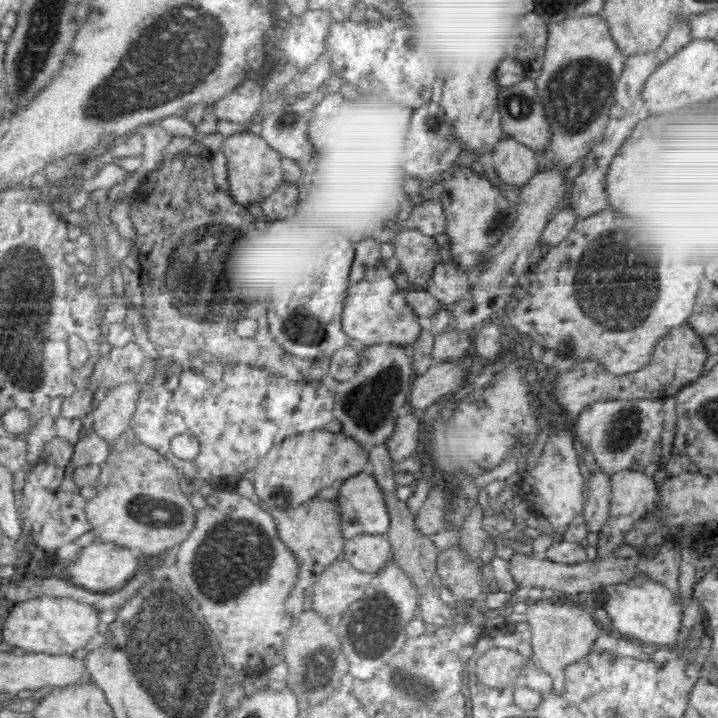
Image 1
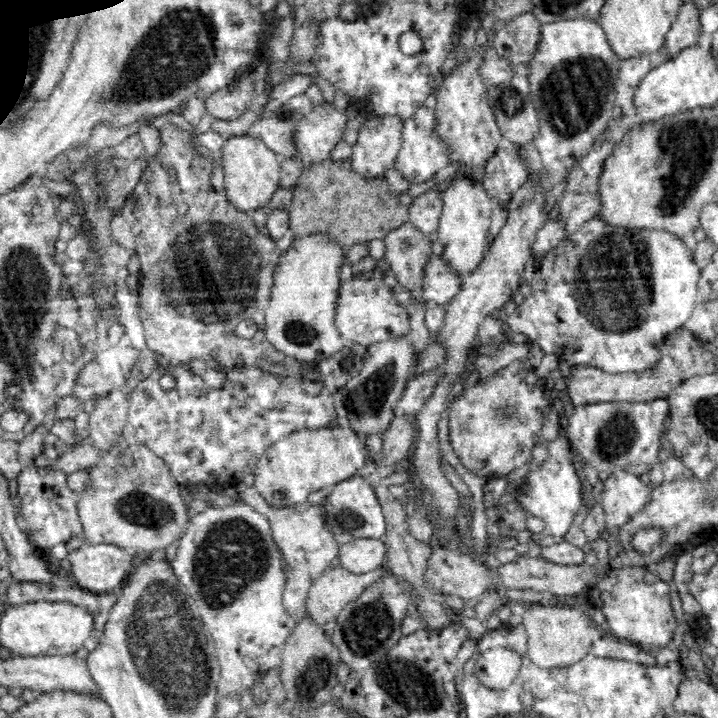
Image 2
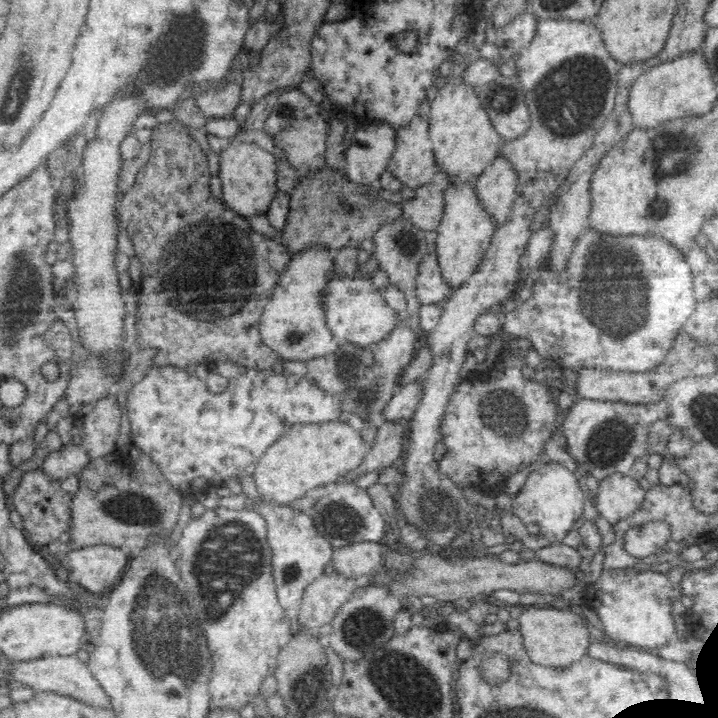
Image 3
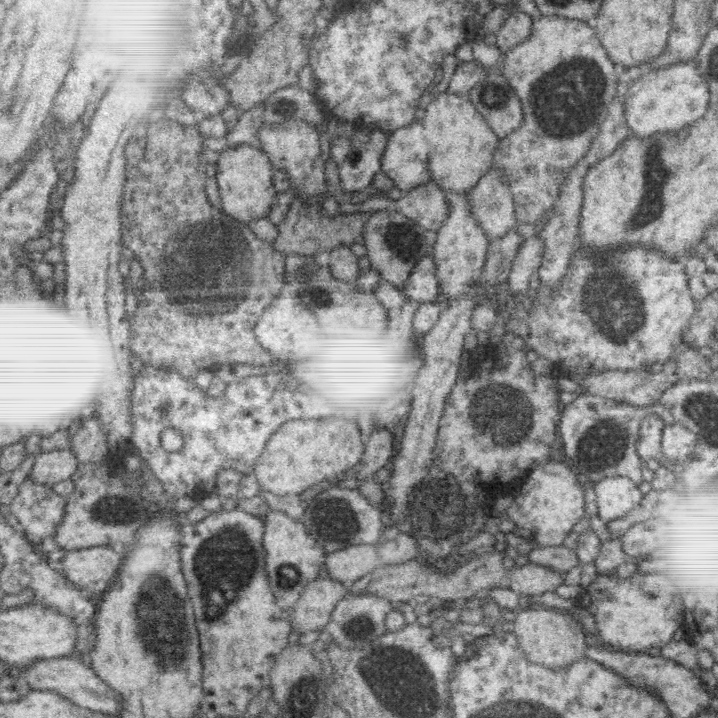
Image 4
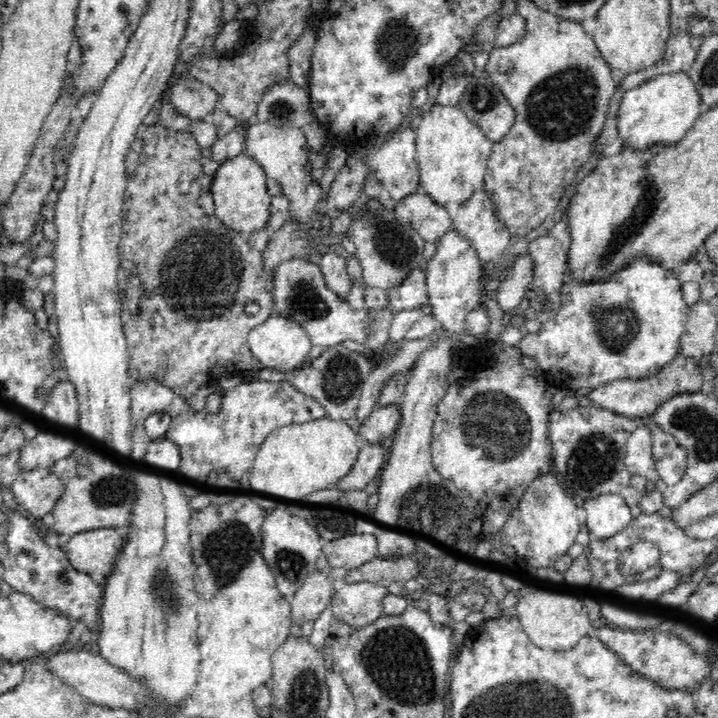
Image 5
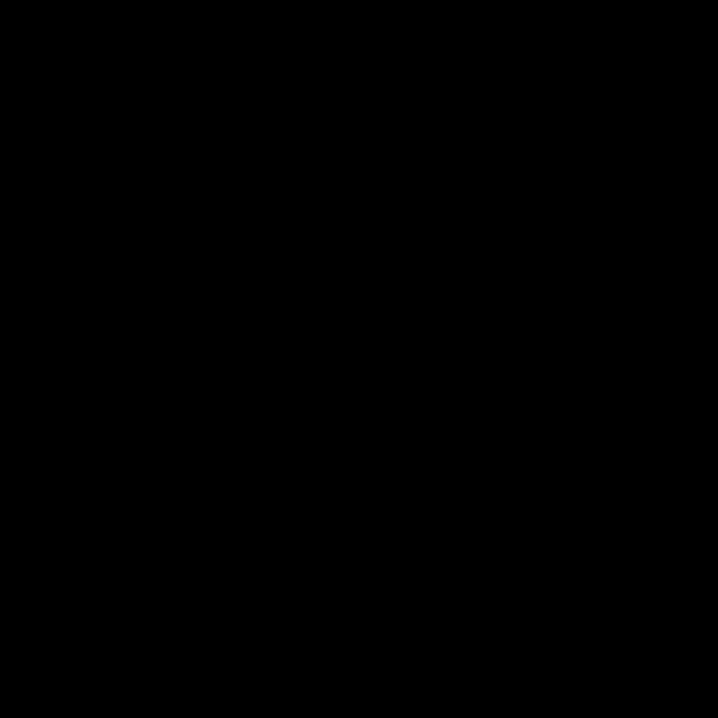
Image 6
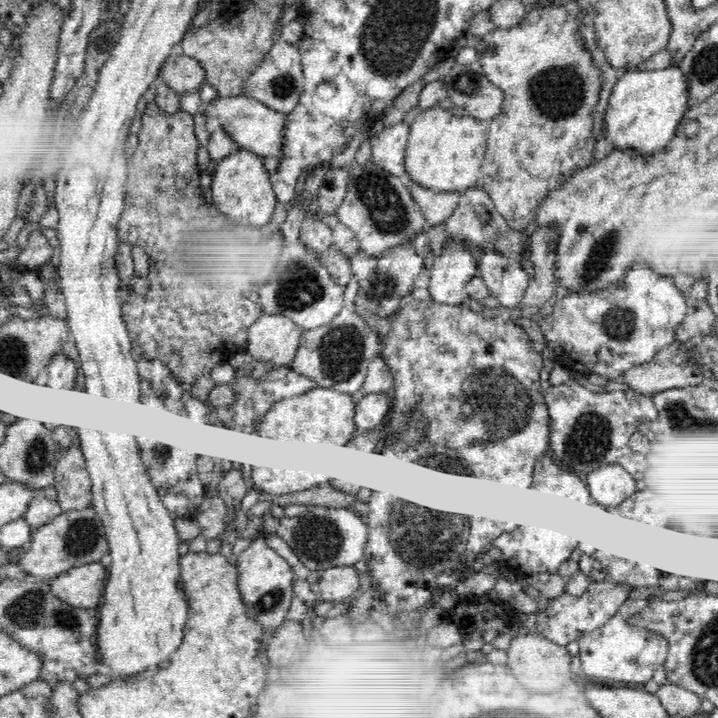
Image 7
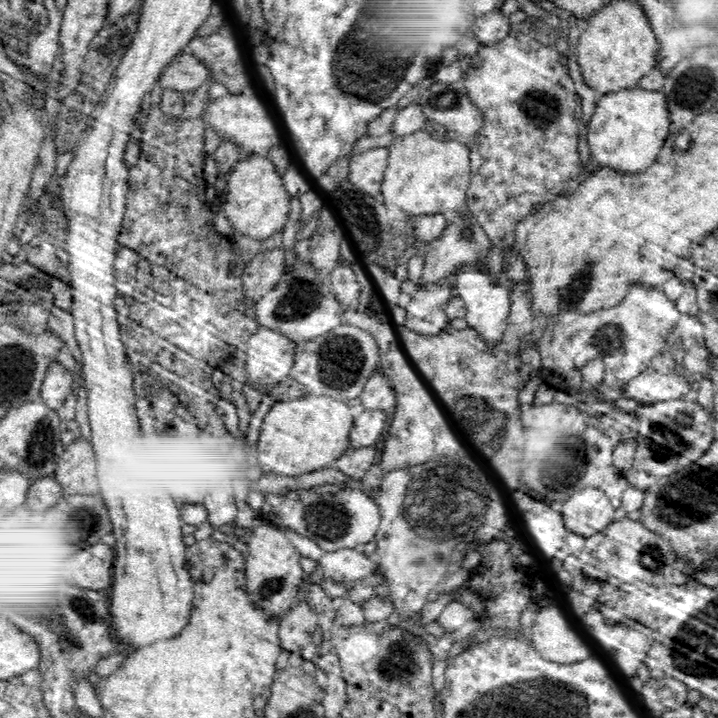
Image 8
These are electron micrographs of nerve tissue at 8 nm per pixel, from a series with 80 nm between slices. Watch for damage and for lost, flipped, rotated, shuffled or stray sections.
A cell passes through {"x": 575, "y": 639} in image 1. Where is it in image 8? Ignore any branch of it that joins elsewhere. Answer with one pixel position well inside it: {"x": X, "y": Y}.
{"x": 562, "y": 636}

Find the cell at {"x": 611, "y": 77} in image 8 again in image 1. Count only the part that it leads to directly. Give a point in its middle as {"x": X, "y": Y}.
{"x": 645, "y": 1}

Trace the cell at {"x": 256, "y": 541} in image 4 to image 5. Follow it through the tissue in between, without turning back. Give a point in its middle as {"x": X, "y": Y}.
{"x": 244, "y": 617}

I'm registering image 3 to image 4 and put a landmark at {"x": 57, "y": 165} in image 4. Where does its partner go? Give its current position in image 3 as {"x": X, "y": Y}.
{"x": 57, "y": 165}

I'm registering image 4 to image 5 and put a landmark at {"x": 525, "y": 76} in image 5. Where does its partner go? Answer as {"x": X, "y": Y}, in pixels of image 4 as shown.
{"x": 526, "y": 72}

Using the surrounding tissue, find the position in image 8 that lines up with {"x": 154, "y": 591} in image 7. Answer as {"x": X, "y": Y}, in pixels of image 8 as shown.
{"x": 164, "y": 572}

